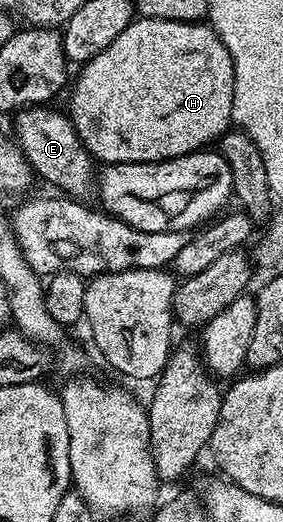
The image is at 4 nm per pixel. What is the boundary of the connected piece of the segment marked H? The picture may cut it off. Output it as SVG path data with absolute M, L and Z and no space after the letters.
M154 16L134 18L127 26L127 30L123 30L123 34L119 34L119 38L111 42L111 46L107 46L105 50L99 50L93 58L86 60L80 65L78 72L81 73L77 76L77 85L73 88L73 97L69 100L67 112L86 148L98 161L105 164L156 164L159 160L186 156L189 152L212 145L209 144L212 140L213 143L220 141L233 124L233 59L227 46L223 46L223 42L217 37L217 31L208 23L192 20L164 20Z

